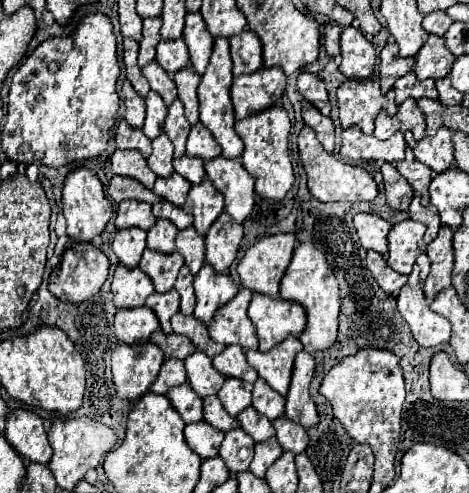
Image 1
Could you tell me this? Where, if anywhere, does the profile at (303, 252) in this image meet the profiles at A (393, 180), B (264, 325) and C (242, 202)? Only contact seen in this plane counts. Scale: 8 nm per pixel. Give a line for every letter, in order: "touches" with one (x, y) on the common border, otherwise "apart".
A: apart
B: touches (303, 308)
C: apart

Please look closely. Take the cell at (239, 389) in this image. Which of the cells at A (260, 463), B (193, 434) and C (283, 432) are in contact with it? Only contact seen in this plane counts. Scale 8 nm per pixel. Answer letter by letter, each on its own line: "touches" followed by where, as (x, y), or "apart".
A: apart
B: apart
C: apart

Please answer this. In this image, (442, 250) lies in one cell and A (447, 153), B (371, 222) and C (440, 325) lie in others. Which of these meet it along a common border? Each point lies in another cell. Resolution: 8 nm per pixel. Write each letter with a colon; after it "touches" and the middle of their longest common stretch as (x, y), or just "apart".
A: apart
B: apart
C: touches (423, 293)

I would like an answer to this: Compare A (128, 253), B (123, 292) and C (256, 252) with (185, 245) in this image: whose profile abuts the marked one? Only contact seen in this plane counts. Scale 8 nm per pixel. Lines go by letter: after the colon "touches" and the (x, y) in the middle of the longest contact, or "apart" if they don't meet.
A: apart
B: apart
C: apart

